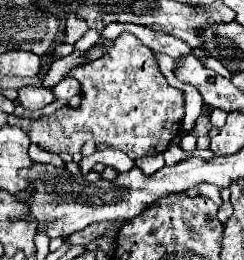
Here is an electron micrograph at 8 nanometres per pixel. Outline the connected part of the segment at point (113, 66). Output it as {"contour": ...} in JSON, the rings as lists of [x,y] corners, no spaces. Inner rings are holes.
{"contour":[[[121,32],[115,40],[101,38],[99,46],[105,48],[101,58],[67,74],[81,84],[81,104],[77,108],[63,106],[55,114],[37,120],[23,120],[23,132],[27,132],[31,142],[55,154],[75,154],[87,140],[121,150],[133,160],[165,152],[169,142],[181,132],[185,94],[167,82],[153,50],[131,32]]]}

